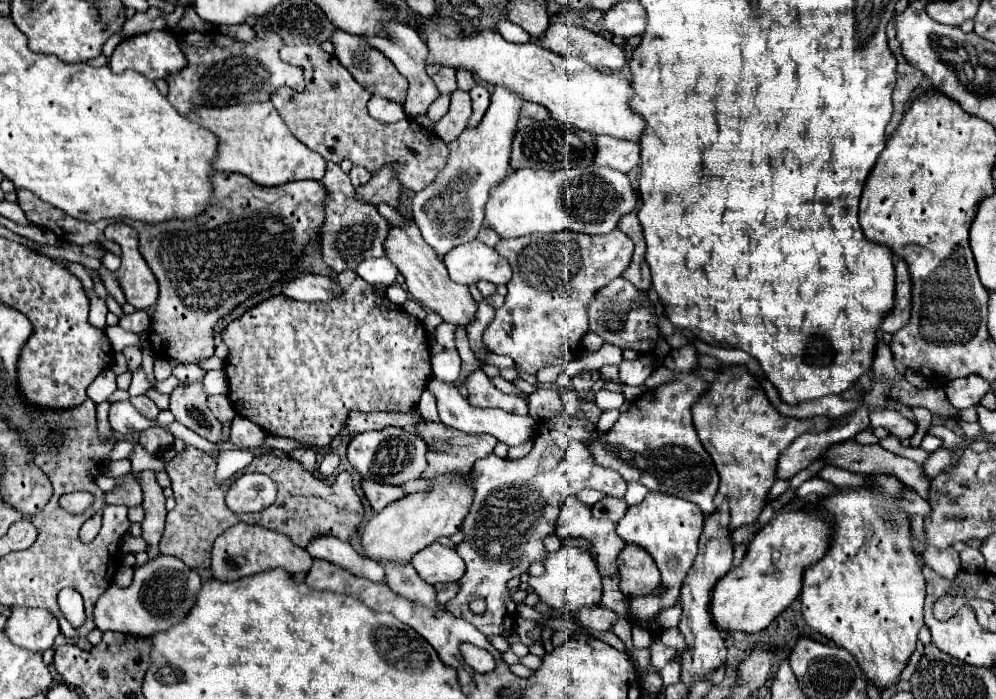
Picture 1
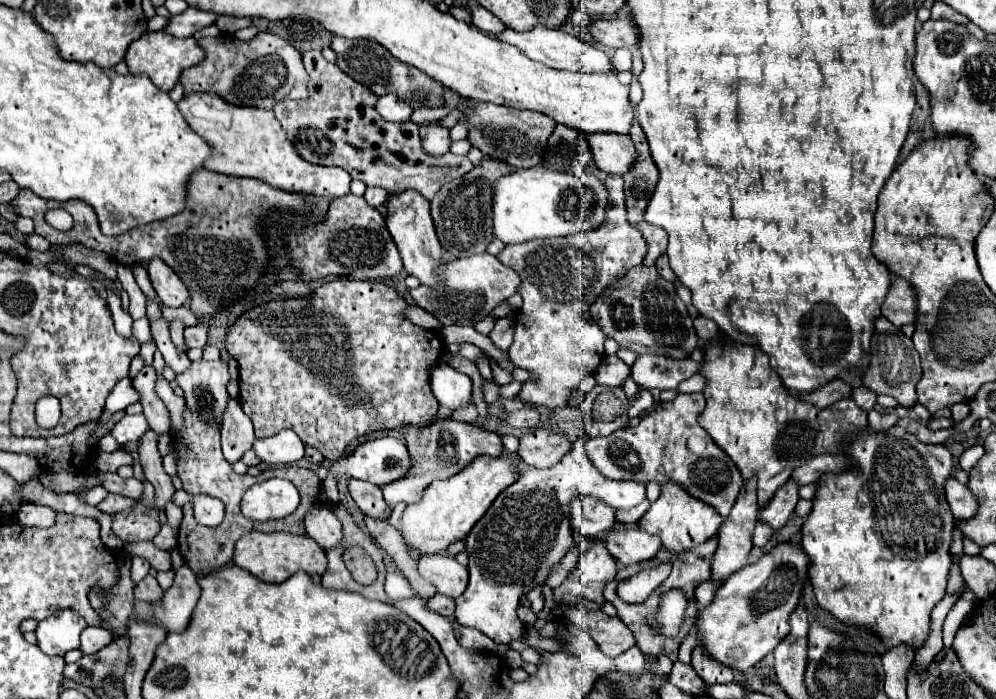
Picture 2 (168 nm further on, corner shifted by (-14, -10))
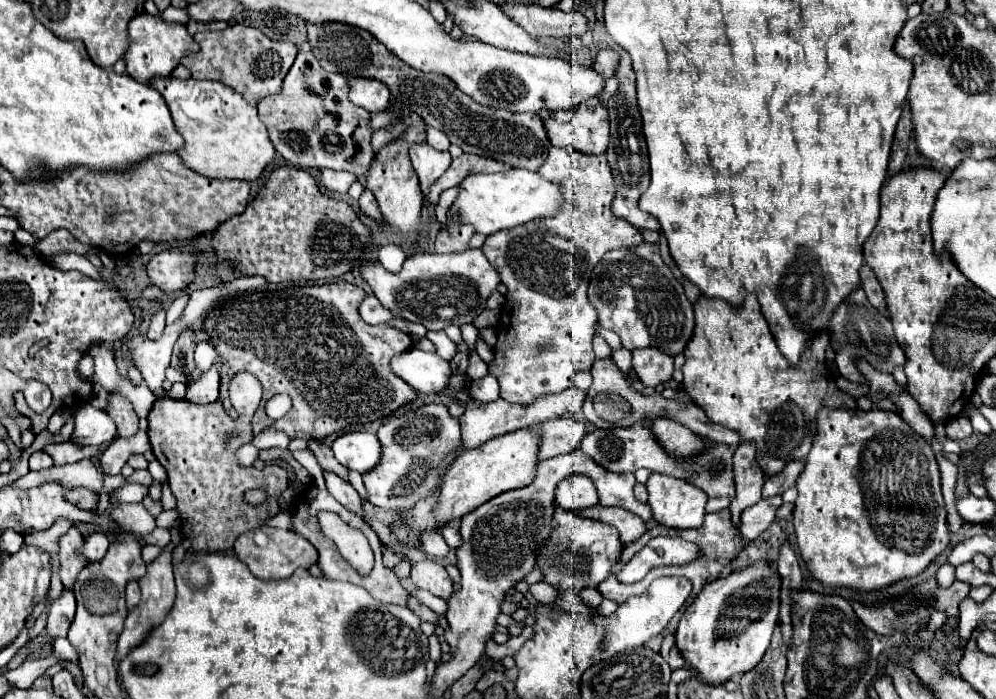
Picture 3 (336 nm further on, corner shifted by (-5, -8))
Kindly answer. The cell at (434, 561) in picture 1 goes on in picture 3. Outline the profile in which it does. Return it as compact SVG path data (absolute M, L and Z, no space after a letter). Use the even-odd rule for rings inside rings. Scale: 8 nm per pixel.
M435 561L415 563L411 569L411 579L419 589L427 589L445 601L453 595L453 583L451 583L445 567Z

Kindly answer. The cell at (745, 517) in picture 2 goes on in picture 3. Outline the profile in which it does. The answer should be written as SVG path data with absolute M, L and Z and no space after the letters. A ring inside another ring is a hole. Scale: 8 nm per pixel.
M739 445L733 455L735 463L735 483L737 483L737 495L731 503L731 515L735 527L739 525L741 511L745 507L755 505L761 499L761 487L765 483L765 473L761 473L761 467L757 465L757 455L753 445Z

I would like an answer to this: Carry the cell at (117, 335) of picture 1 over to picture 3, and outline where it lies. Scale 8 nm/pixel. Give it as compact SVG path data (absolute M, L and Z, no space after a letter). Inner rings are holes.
M55 253L49 257L49 261L59 267L59 269L77 269L85 275L95 275L95 277L101 277L99 271L91 265L89 259L85 259L83 255L77 255L77 253Z

